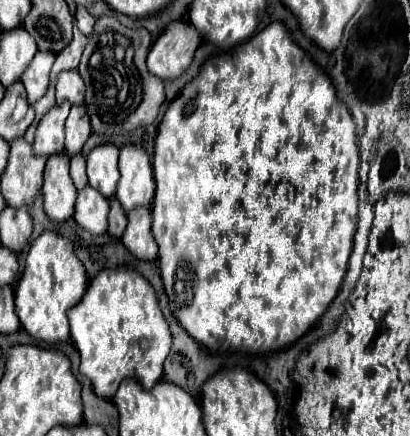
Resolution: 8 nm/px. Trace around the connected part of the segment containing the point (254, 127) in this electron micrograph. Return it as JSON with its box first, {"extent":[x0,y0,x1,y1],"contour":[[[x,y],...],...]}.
{"extent":[153,22,359,352],"contour":[[[273,22],[269,24],[265,30],[261,30],[259,34],[251,36],[245,44],[239,44],[237,48],[231,48],[229,52],[219,54],[217,58],[207,60],[199,74],[179,92],[179,96],[167,106],[163,120],[157,126],[157,136],[155,136],[155,150],[153,150],[153,176],[155,176],[155,198],[153,198],[153,236],[155,242],[159,244],[159,270],[161,270],[161,278],[165,284],[165,292],[169,296],[169,306],[173,310],[173,314],[177,316],[177,320],[181,322],[181,326],[189,332],[189,336],[193,336],[201,346],[205,346],[207,350],[237,350],[237,348],[247,348],[247,350],[255,350],[255,352],[273,352],[273,350],[281,350],[283,346],[299,340],[303,334],[307,334],[317,320],[323,316],[323,312],[327,310],[327,306],[333,302],[333,298],[339,292],[339,286],[343,282],[345,270],[347,270],[347,260],[351,254],[351,246],[353,246],[353,234],[355,234],[355,226],[357,226],[357,182],[359,182],[359,146],[357,146],[357,136],[355,136],[355,122],[347,110],[347,106],[337,98],[335,88],[331,84],[331,80],[327,80],[319,70],[315,70],[309,60],[305,58],[305,54],[299,50],[299,46],[295,46],[291,42],[291,38],[287,36],[287,30],[281,22]]]}

